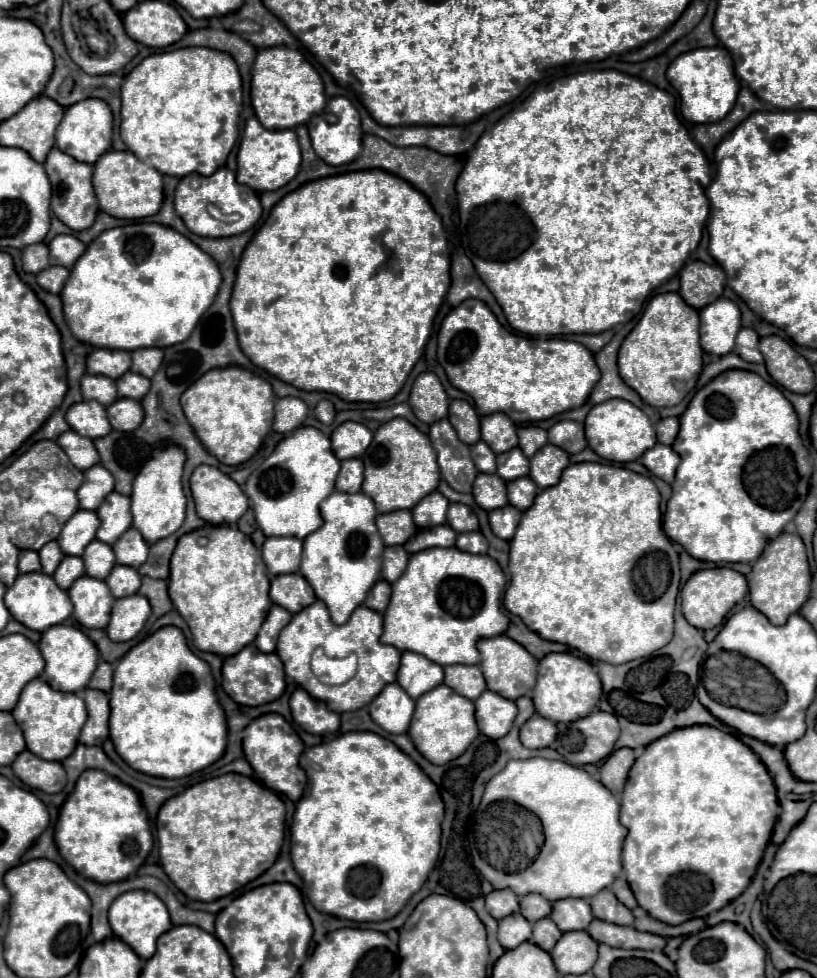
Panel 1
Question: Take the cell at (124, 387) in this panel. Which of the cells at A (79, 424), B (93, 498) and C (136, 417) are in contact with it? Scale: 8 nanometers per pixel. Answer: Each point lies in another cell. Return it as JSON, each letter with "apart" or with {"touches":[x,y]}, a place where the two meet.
{"A":"apart","B":"apart","C":{"touches":[128,398]}}

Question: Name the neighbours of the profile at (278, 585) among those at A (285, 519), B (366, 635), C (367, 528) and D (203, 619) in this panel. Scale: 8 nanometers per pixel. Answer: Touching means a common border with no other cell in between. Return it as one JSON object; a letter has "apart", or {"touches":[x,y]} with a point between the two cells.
{"A":"apart","B":{"touches":[305,607]},"C":{"touches":[309,583]},"D":{"touches":[268,591]}}

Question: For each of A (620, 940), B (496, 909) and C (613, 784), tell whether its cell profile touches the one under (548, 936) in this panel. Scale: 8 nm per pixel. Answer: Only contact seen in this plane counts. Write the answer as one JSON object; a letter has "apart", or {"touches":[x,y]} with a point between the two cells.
{"A":"apart","B":"apart","C":"apart"}

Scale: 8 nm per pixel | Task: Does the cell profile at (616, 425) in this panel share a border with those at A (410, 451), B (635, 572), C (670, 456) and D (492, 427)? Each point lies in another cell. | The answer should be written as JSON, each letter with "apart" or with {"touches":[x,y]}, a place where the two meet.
{"A":"apart","B":{"touches":[611,462]},"C":{"touches":[647,450]},"D":"apart"}

